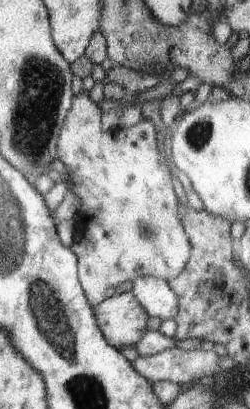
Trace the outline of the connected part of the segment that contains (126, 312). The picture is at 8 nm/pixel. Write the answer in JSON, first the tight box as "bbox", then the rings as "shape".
{"bbox":[93,291,149,350],"shape":[[[133,291],[114,294],[95,305],[93,312],[106,343],[117,350],[135,347],[148,329],[149,314]]]}

